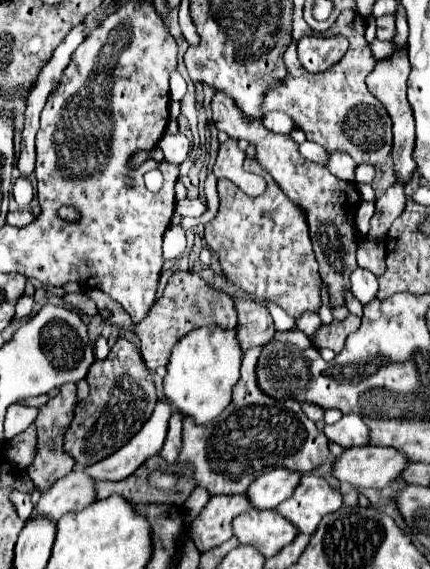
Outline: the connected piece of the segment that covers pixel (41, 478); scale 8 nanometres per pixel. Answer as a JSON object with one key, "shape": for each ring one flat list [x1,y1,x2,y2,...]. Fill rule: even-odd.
{"shape":[[67,383,61,387,61,393,57,397,51,397,47,405,39,407,39,417,35,421,37,425,37,433,39,433,39,441,37,441,37,455,33,459,33,463,29,465,29,477,35,481,35,487,45,493,57,479,65,477,67,473,71,473,75,461,71,461,71,457,65,453,63,449,63,435,67,433,73,415,75,415,75,405,77,405,77,387,75,383]]}

